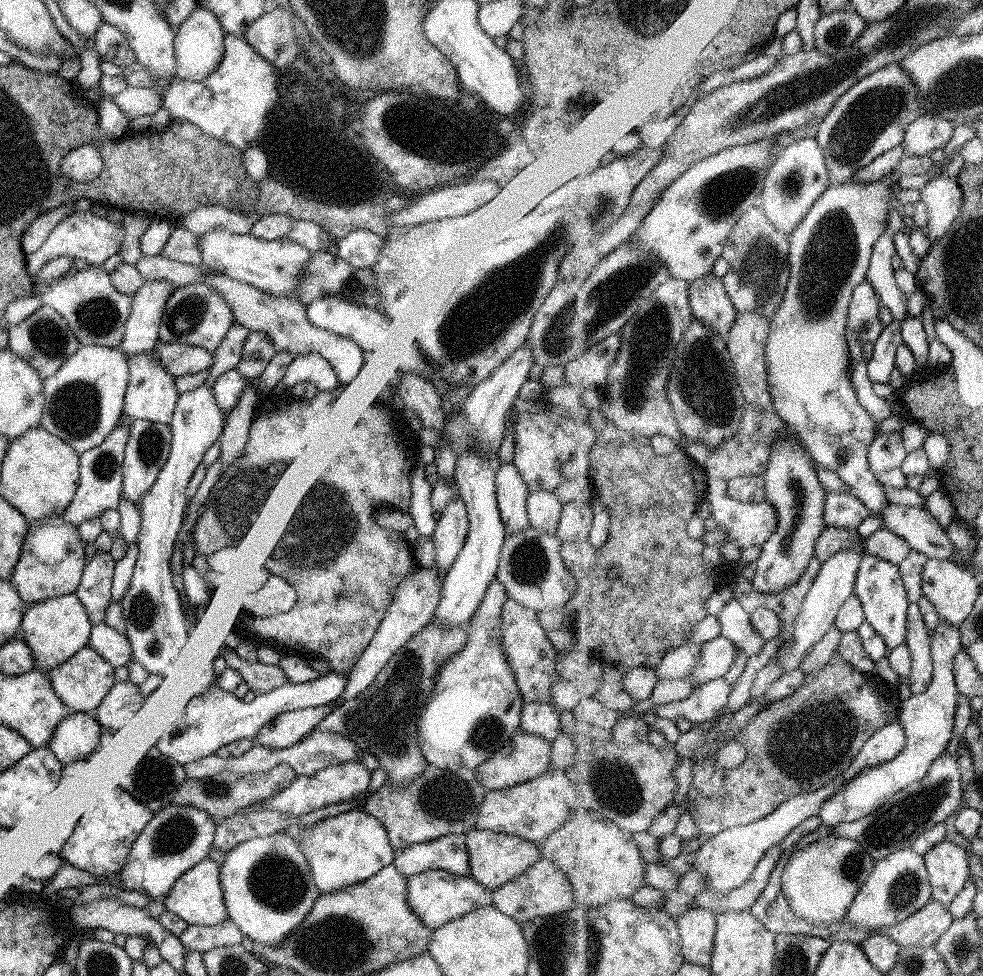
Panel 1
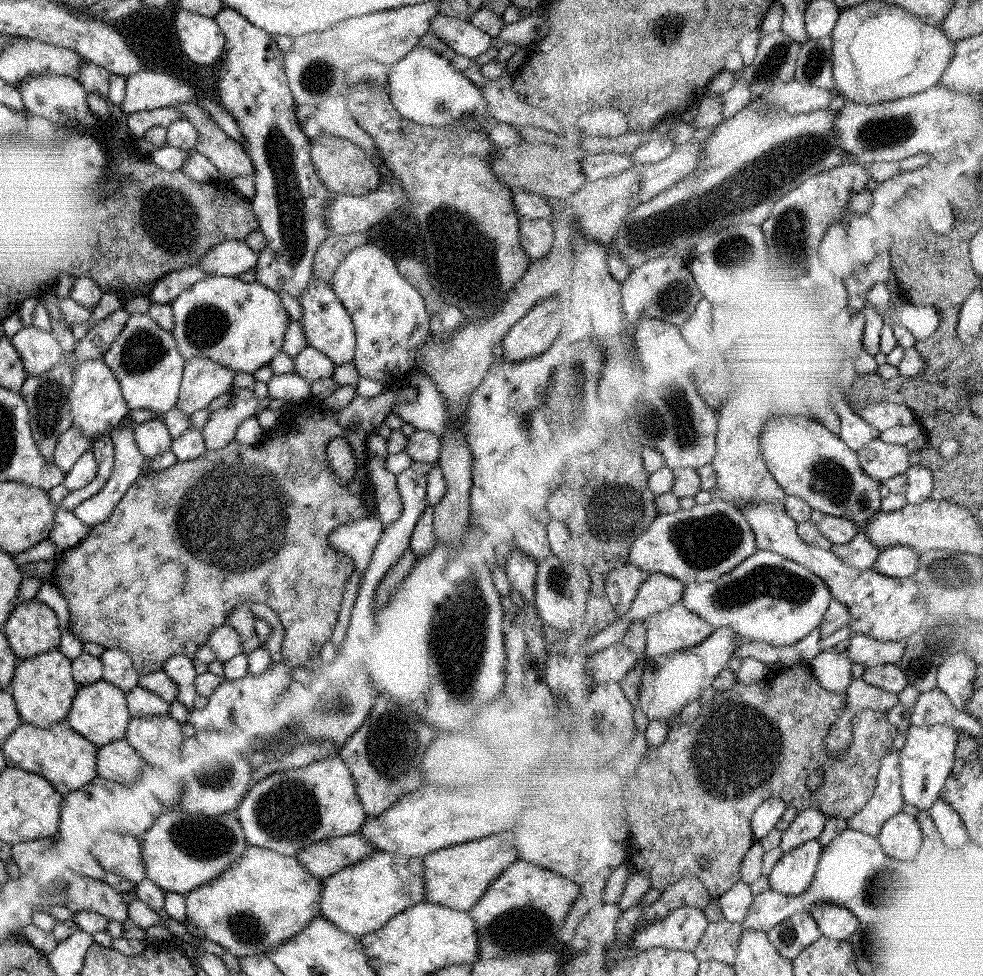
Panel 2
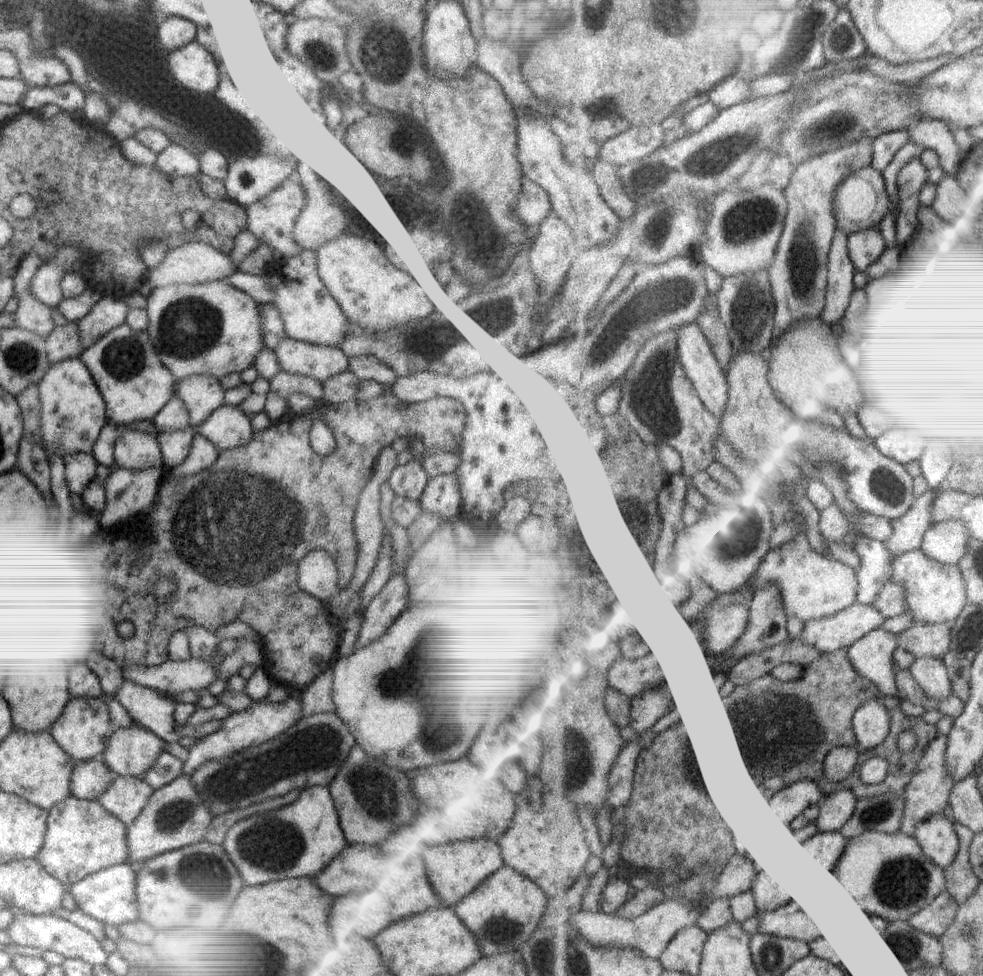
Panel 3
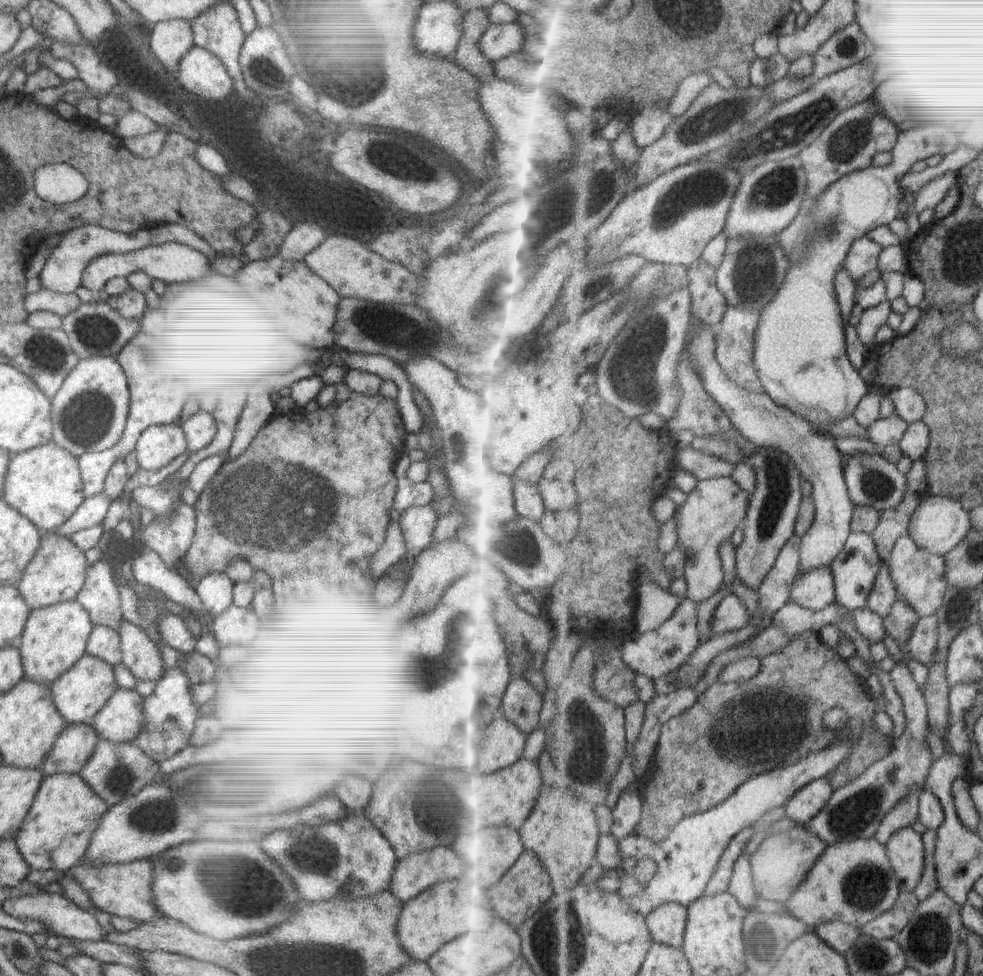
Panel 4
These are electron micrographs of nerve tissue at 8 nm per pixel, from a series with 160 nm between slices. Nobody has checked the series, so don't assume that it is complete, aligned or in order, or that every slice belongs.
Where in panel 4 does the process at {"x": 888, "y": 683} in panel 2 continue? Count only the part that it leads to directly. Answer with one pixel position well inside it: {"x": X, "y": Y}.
{"x": 856, "y": 812}

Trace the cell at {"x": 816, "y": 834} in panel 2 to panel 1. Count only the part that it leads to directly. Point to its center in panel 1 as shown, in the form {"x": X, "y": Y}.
{"x": 930, "y": 720}

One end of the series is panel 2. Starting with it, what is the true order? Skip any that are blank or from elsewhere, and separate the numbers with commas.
2, 3, 4, 1

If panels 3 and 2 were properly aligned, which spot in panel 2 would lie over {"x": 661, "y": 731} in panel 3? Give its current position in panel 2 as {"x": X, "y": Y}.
{"x": 683, "y": 711}

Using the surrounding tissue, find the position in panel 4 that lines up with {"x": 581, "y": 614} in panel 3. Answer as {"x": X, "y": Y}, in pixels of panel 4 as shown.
{"x": 596, "y": 574}

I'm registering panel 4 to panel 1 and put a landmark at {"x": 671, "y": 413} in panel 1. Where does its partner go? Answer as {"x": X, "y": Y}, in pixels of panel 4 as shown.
{"x": 659, "y": 384}

